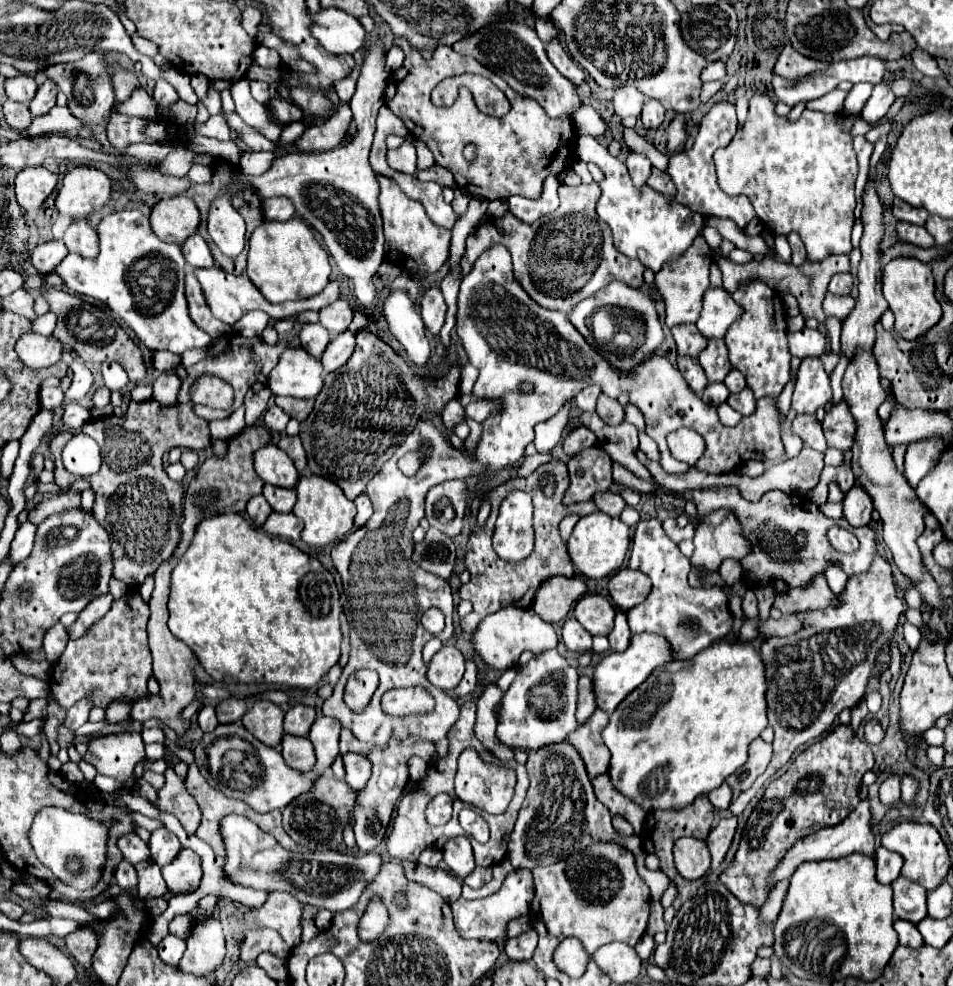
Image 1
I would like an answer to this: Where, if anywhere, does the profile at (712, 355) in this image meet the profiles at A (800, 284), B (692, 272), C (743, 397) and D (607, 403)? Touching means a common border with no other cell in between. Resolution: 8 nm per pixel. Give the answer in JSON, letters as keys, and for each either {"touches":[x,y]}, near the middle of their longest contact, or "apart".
{"A":"apart","B":"apart","C":"apart","D":"apart"}

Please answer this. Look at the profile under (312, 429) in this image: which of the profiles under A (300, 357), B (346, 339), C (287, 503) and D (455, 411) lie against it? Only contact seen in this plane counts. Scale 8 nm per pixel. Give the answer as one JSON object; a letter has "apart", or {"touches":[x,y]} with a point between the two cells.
{"A":{"touches":[322,386]},"B":{"touches":[347,359]},"C":"apart","D":{"touches":[445,403]}}

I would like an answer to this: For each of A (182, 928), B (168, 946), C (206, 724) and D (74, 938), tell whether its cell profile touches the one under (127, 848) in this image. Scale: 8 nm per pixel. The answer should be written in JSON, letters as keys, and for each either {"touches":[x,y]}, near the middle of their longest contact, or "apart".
{"A":"apart","B":"apart","C":"apart","D":"apart"}

